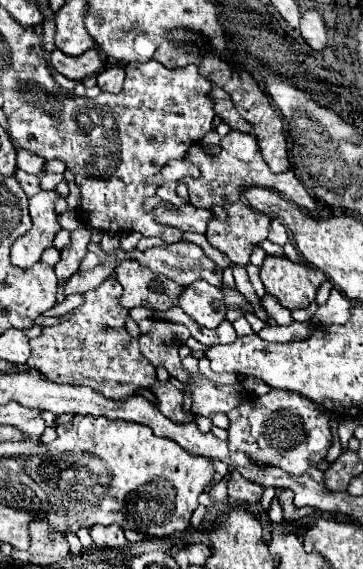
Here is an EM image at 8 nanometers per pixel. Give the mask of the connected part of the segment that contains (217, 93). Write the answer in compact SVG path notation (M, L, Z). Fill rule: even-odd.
M214 86L214 88L212 88L212 98L216 100L214 110L216 110L216 114L218 114L224 122L228 122L234 130L240 130L240 132L246 132L246 134L254 134L254 132L252 132L252 124L244 122L244 118L238 116L238 112L236 112L236 108L234 108L228 92L224 92L222 88L216 88L216 86Z

